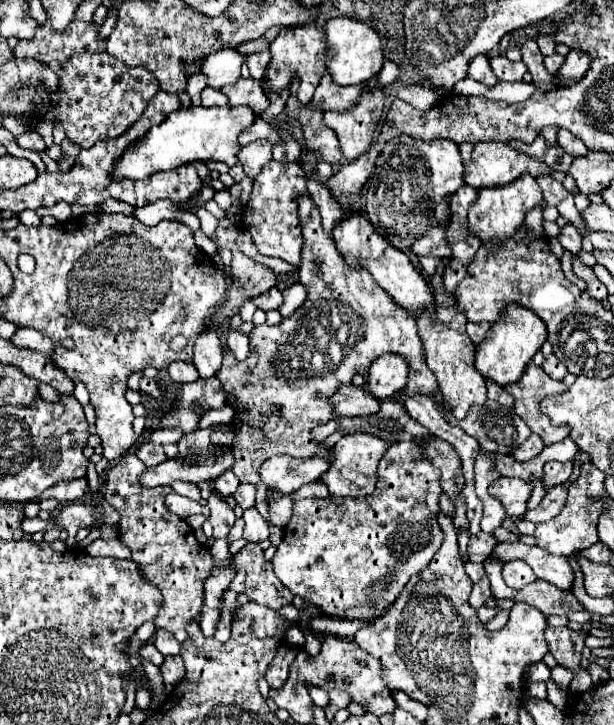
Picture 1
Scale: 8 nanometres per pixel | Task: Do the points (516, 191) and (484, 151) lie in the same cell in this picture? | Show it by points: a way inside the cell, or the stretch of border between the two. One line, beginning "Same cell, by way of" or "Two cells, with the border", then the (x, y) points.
Two cells, with the border (477, 189), (503, 187), (517, 181), (526, 173), (538, 179)

